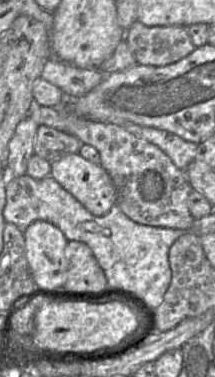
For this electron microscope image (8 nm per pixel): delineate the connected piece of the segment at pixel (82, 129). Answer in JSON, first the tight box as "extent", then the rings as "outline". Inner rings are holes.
{"extent":[28,105,195,230],"outline":[[[37,105],[28,116],[38,125],[73,135],[98,150],[100,165],[107,171],[116,189],[116,204],[131,220],[150,226],[192,230],[195,218],[187,204],[192,188],[185,171],[177,168],[156,145],[138,138],[122,125],[79,117],[60,107]]]}

